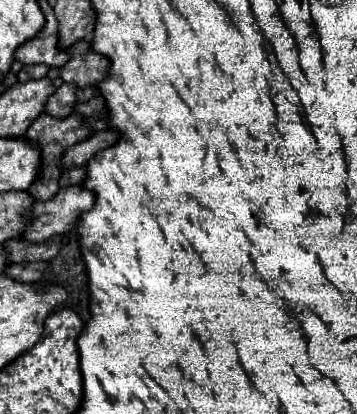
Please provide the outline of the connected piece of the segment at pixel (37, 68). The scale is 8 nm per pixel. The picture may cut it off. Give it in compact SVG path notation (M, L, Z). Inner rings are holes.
M24 65L24 69L18 73L20 81L28 81L28 79L42 79L46 77L50 71L48 65Z

